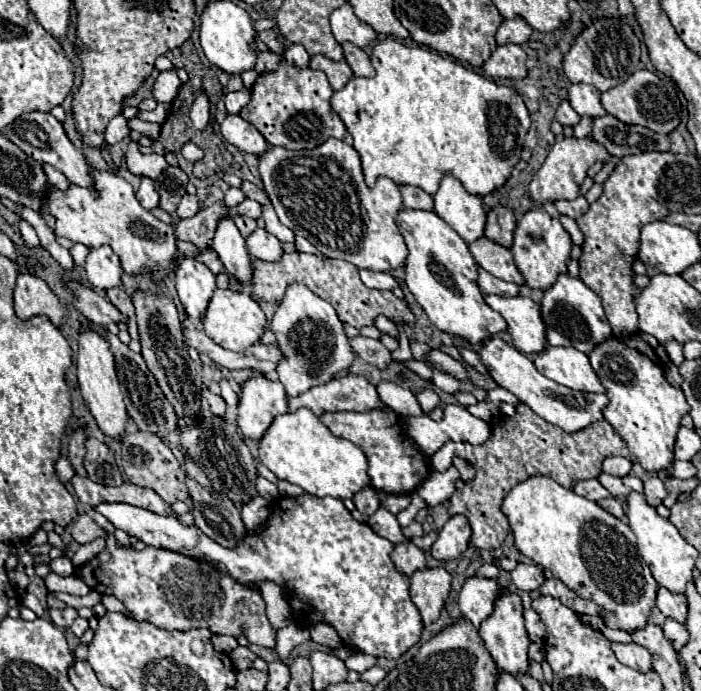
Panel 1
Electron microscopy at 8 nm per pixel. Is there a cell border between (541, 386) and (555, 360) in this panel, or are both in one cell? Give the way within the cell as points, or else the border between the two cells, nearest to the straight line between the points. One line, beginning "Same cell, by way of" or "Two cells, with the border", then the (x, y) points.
Two cells, with the border (532, 358), (533, 363), (536, 365), (536, 370), (540, 374), (550, 378), (550, 380), (554, 380), (554, 382), (558, 382), (562, 386), (583, 392)

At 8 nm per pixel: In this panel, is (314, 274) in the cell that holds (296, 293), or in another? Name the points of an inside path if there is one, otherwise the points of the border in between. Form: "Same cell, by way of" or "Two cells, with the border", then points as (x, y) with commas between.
Two cells, with the border (277, 303), (284, 297), (286, 288), (290, 284), (299, 282), (308, 286), (314, 294), (329, 302), (343, 323)

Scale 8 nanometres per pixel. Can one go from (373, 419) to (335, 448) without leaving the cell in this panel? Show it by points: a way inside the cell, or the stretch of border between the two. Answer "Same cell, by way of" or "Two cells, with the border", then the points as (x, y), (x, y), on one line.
Two cells, with the border (319, 417), (320, 422), (326, 428), (329, 428), (334, 436), (353, 442), (364, 452), (368, 461), (369, 485)

